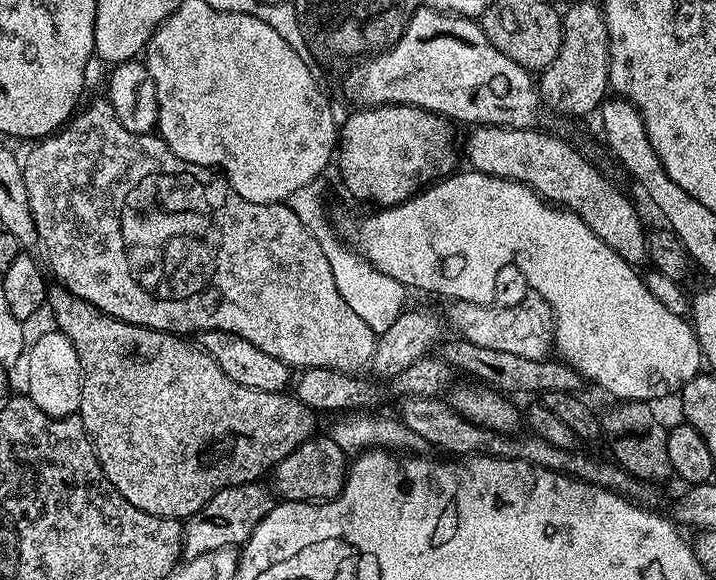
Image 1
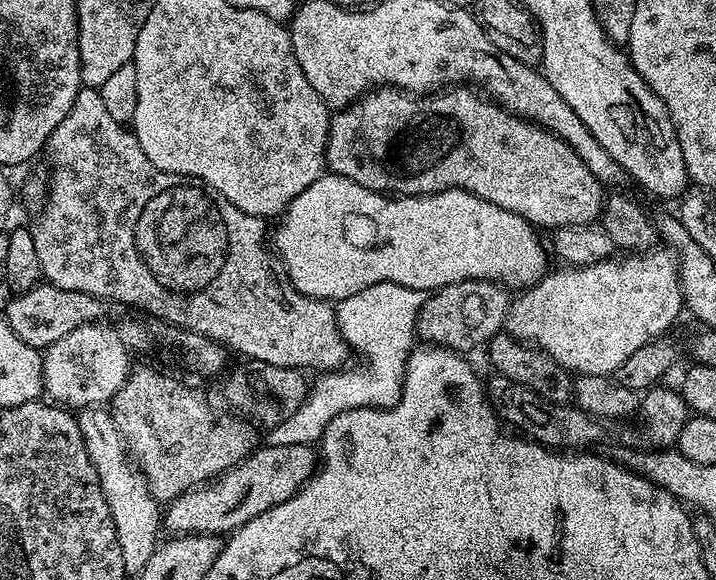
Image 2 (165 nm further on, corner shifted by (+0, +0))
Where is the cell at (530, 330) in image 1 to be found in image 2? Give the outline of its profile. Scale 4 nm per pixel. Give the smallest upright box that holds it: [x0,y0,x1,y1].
[503,246,684,376]

